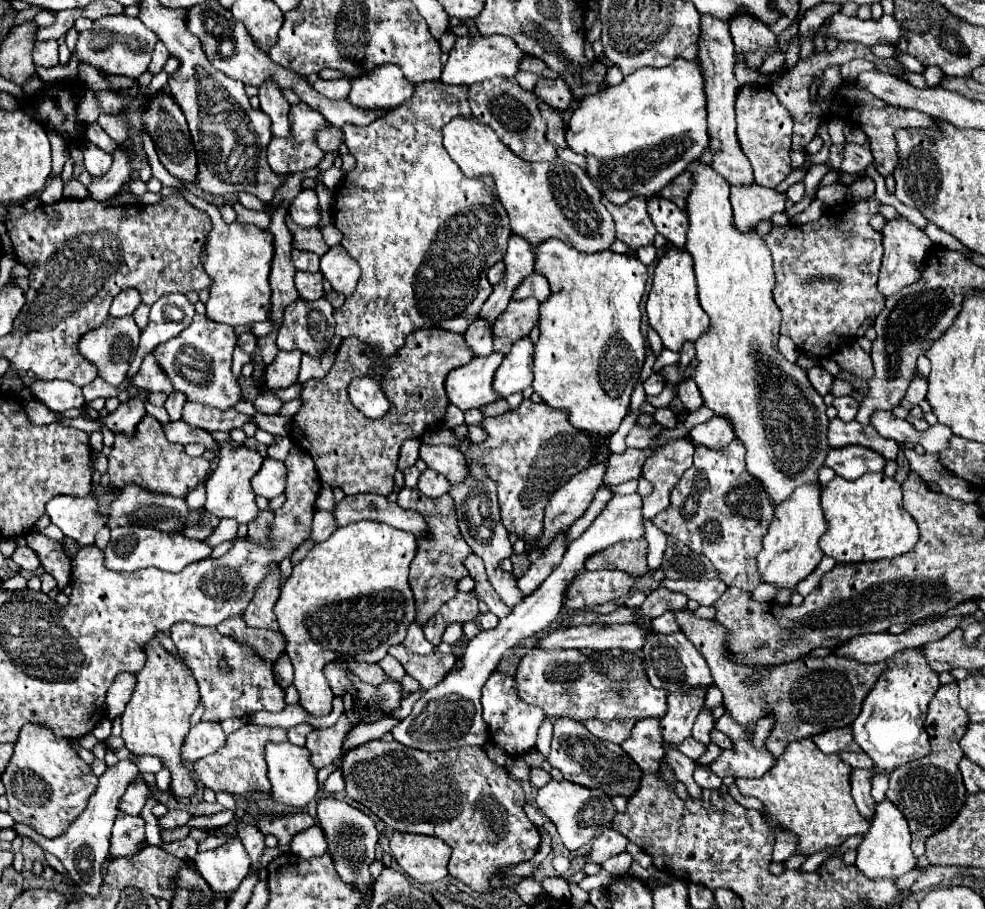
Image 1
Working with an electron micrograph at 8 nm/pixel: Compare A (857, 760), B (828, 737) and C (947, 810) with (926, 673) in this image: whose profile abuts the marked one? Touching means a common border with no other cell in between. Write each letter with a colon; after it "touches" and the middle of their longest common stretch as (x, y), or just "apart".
A: touches (870, 758)
B: touches (854, 739)
C: touches (925, 731)

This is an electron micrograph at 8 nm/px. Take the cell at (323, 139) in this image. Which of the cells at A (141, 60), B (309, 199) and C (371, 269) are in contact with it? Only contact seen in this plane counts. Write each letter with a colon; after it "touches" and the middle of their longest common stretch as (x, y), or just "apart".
A: apart
B: apart
C: touches (343, 135)

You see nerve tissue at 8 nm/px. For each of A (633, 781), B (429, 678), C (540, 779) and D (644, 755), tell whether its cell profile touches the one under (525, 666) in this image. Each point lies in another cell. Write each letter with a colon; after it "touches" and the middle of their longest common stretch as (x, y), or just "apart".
A: touches (571, 719)
B: apart
C: apart
D: touches (647, 717)

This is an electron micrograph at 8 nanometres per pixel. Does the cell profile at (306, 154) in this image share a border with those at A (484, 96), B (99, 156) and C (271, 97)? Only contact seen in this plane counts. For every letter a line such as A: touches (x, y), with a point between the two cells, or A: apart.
A: apart
B: apart
C: touches (290, 126)

